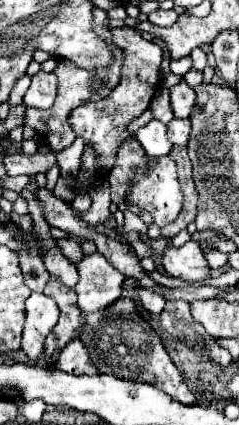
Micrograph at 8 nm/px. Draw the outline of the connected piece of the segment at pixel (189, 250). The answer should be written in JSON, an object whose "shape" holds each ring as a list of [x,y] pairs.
{"shape":[[[187,241],[181,247],[167,245],[167,249],[163,251],[161,265],[169,277],[183,281],[201,281],[213,275],[213,269],[209,267],[195,241]]]}

